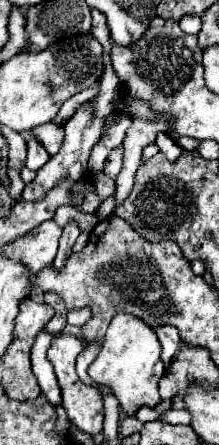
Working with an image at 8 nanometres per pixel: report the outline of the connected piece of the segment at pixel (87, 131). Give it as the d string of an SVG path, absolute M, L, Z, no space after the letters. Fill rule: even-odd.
M108 58L106 62L106 72L100 80L100 96L94 98L92 102L86 102L78 108L78 112L64 124L64 130L66 130L66 138L64 138L64 144L60 148L60 152L56 156L52 156L48 160L46 166L42 166L38 172L36 172L36 178L26 184L24 192L22 192L22 200L42 200L42 196L46 196L46 192L58 184L58 178L66 176L66 178L72 178L72 180L80 180L84 176L84 172L88 170L88 158L90 158L90 150L94 148L94 144L100 140L100 130L102 130L102 124L104 124L104 118L108 114L112 114L116 110L116 100L118 100L118 94L122 90L122 84L118 80L118 74L114 72L112 68L112 62Z

